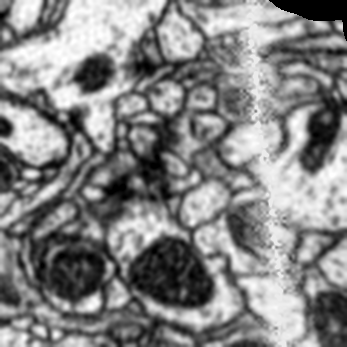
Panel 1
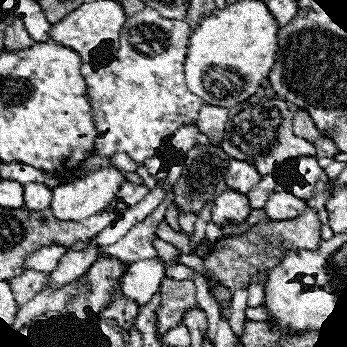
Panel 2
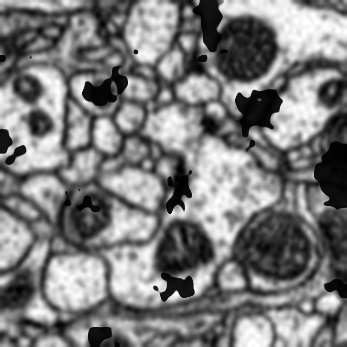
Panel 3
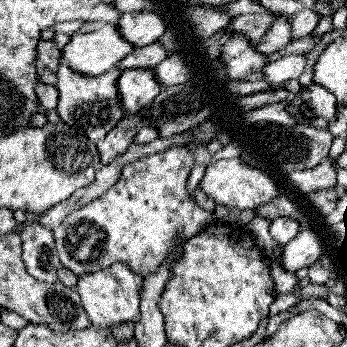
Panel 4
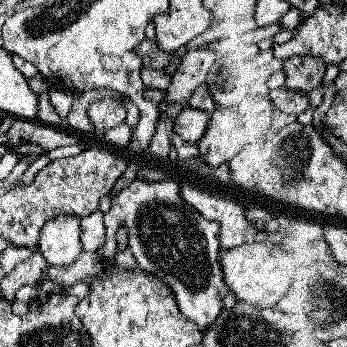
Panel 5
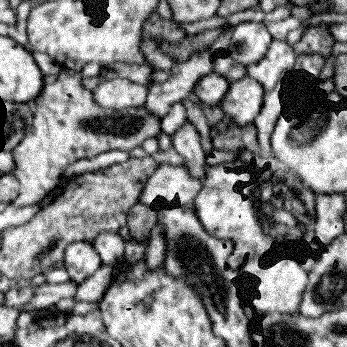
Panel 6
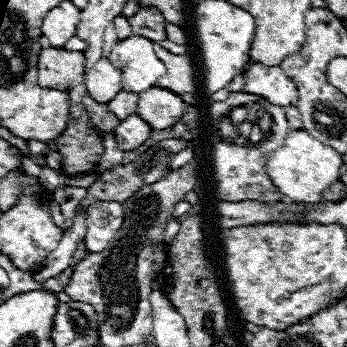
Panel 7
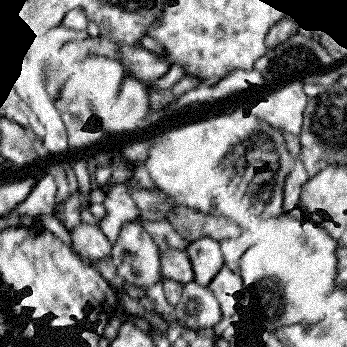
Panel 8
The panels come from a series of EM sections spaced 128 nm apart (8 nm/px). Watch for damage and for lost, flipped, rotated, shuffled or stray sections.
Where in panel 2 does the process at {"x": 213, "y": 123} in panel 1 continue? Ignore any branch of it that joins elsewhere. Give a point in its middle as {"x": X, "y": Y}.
{"x": 231, "y": 207}

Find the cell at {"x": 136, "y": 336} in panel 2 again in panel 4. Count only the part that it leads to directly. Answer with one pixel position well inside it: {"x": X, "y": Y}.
{"x": 257, "y": 86}

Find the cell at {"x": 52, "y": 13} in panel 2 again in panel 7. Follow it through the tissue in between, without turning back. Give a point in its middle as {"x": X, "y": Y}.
{"x": 338, "y": 191}

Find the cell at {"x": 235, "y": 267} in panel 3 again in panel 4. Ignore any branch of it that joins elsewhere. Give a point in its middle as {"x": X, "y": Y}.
{"x": 286, "y": 229}

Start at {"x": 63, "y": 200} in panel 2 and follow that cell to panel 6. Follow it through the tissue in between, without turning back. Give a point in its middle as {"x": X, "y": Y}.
{"x": 169, "y": 187}

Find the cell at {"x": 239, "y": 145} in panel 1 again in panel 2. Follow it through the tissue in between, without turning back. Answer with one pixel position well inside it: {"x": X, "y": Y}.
{"x": 240, "y": 176}

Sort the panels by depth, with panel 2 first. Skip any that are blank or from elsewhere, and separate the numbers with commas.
2, 4, 7, 6, 5, 8, 1, 3

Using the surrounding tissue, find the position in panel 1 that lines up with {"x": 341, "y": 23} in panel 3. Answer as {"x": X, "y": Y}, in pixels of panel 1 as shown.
{"x": 0, "y": 60}

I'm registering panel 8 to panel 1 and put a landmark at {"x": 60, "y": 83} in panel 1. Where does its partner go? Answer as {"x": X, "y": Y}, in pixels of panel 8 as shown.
{"x": 19, "y": 264}

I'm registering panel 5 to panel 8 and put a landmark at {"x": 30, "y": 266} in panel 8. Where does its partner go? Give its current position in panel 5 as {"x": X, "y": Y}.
{"x": 71, "y": 59}

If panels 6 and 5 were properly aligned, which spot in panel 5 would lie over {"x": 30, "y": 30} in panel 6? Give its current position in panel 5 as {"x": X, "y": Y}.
{"x": 12, "y": 38}

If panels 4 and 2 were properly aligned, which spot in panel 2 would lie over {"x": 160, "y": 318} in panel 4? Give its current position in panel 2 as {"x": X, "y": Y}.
{"x": 49, "y": 51}

